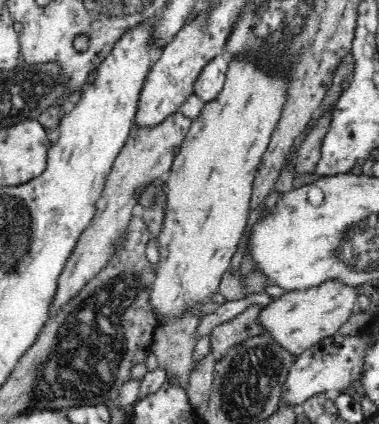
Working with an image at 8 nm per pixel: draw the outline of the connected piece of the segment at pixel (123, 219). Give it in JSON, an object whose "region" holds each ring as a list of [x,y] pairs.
{"region":[[[179,109],[166,115],[158,123],[137,123],[134,121],[129,129],[128,139],[120,154],[116,158],[115,166],[105,185],[101,201],[97,203],[97,210],[89,226],[81,233],[73,254],[70,255],[65,270],[58,282],[57,297],[54,299],[52,310],[59,304],[66,303],[66,299],[76,295],[88,279],[98,275],[106,267],[111,255],[125,237],[130,221],[132,205],[134,205],[134,190],[148,179],[167,176],[178,147],[190,127],[189,119]]]}

